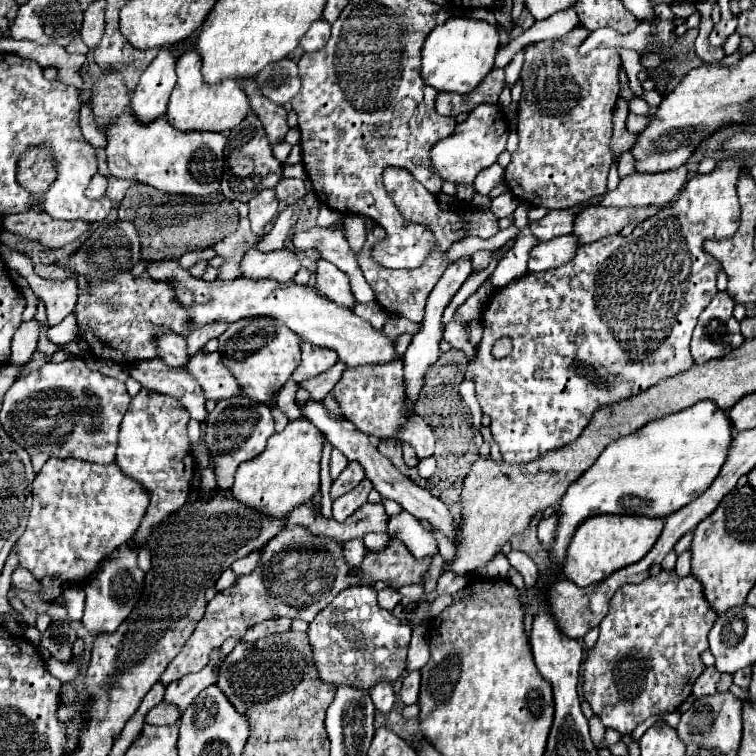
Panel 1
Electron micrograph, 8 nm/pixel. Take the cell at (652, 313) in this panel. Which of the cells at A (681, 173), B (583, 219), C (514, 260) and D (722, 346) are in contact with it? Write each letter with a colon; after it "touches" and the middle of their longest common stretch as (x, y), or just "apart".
A: touches (679, 193)
B: touches (599, 238)
C: touches (513, 280)
D: touches (695, 326)

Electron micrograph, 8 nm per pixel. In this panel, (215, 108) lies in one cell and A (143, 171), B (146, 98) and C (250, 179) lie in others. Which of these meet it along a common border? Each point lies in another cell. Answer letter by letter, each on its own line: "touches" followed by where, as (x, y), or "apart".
A: touches (189, 130)
B: touches (174, 87)
C: touches (241, 120)

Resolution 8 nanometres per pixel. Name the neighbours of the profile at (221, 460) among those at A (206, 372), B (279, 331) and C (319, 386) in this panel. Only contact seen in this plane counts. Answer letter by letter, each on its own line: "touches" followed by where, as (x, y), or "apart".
A: touches (230, 397)
B: touches (254, 400)
C: apart

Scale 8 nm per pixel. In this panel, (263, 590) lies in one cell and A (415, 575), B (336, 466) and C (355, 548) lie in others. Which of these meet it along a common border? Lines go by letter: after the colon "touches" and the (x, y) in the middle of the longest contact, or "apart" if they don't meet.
A: touches (360, 574)
B: apart
C: touches (345, 558)

